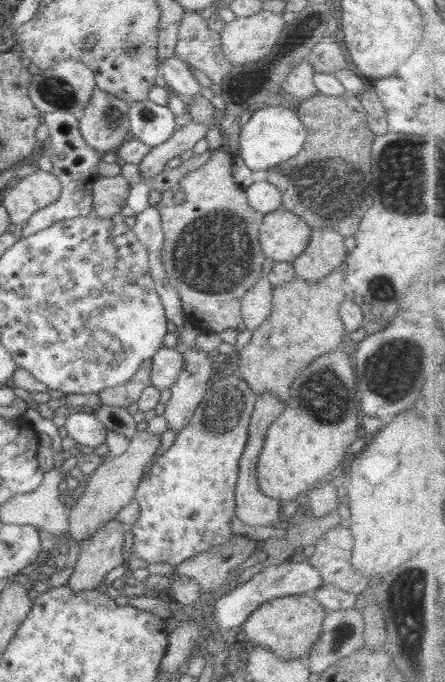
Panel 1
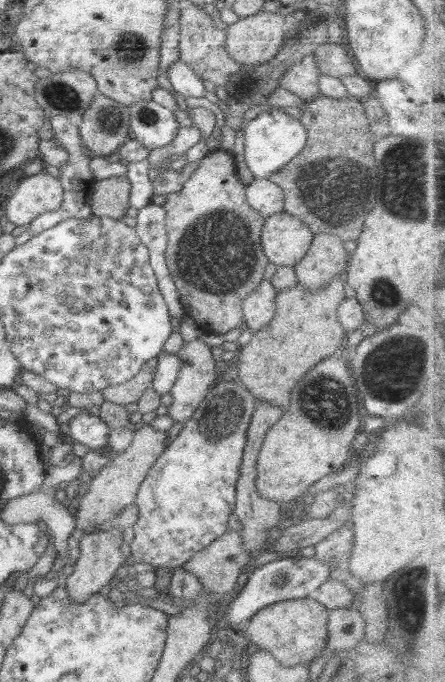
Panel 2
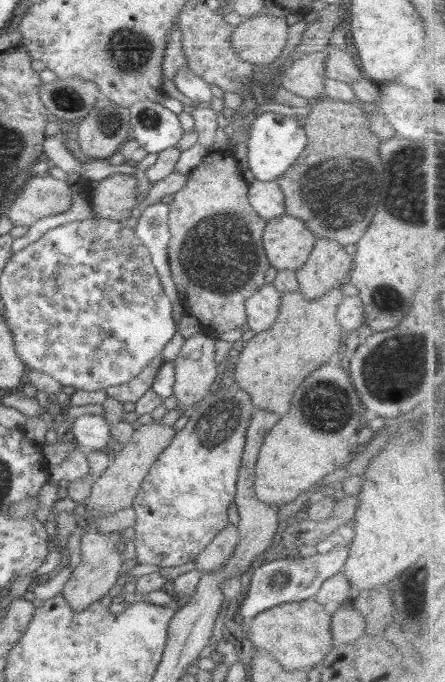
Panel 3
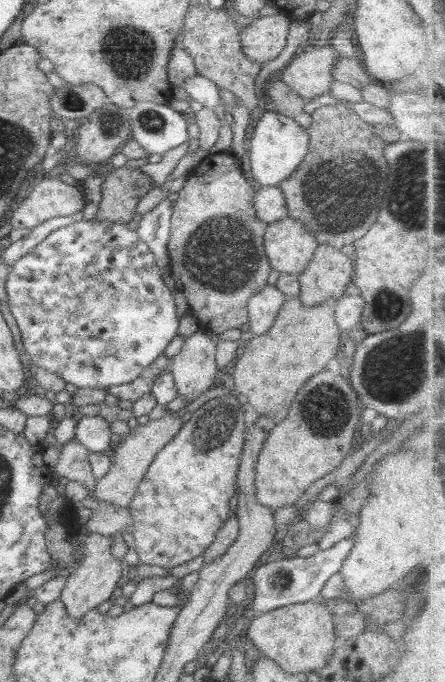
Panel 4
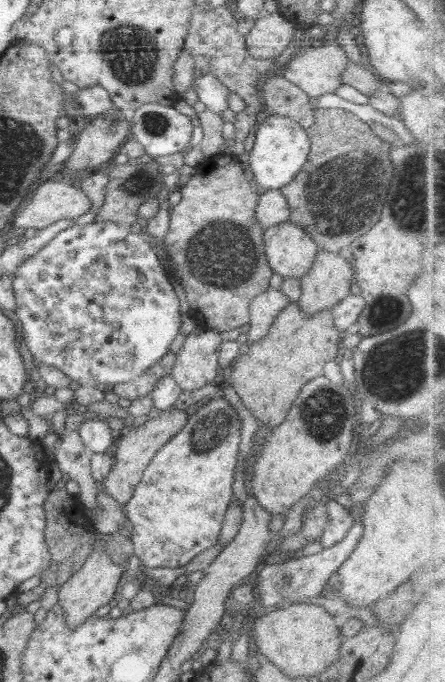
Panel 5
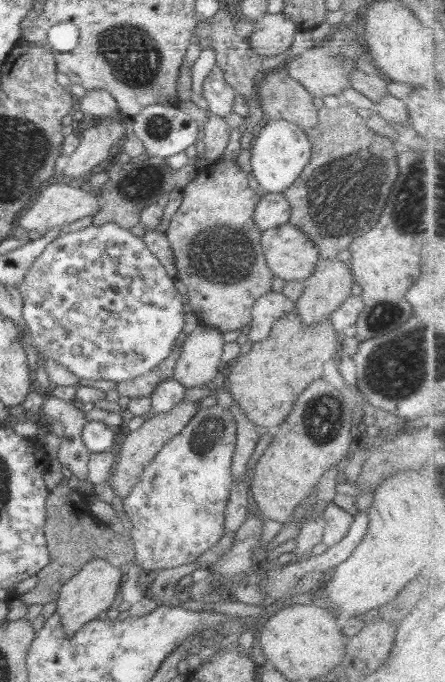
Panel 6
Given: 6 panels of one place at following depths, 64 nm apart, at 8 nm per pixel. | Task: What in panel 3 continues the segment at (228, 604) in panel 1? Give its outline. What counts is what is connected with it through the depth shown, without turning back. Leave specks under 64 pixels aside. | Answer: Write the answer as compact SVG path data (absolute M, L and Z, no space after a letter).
M339 544L330 549L326 554L317 553L310 557L287 559L283 555L276 560L267 560L255 565L254 573L250 580L250 588L237 610L236 615L247 622L259 612L272 608L273 606L292 602L303 601L314 598L320 590L322 583L336 573L342 573L348 558L350 549L348 544Z

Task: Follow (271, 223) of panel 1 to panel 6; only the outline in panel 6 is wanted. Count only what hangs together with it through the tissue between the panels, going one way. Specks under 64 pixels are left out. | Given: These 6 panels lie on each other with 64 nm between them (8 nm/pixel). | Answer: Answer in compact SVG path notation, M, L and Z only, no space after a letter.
M289 222L261 231L261 246L268 269L285 282L304 282L321 259L316 244Z

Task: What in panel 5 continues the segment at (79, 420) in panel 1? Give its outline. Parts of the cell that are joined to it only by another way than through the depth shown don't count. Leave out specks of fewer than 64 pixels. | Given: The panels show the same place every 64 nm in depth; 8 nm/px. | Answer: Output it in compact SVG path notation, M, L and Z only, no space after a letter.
M92 417L86 419L77 431L81 436L81 441L93 453L106 453L112 452L116 444L117 433L110 427L105 420Z

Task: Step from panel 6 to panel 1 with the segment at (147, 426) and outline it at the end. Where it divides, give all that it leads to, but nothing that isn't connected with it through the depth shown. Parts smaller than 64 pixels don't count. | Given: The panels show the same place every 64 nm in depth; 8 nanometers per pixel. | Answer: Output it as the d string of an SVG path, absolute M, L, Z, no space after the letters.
M140 431L130 439L127 450L118 456L108 456L104 462L91 474L87 482L83 482L80 491L77 493L75 502L69 504L69 529L68 534L79 543L84 540L90 540L99 528L106 525L108 521L117 518L120 512L128 505L134 503L136 489L140 484L144 474L144 468L148 466L148 462L154 462L153 456L156 454L160 446L160 435L151 433L150 431Z

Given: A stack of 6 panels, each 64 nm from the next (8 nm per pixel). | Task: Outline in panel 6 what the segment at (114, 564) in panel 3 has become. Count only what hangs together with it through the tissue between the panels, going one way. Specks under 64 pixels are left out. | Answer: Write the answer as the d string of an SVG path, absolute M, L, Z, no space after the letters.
M95 558L89 560L82 569L61 586L59 597L56 599L56 613L59 614L62 628L68 638L80 630L83 624L98 618L101 612L110 608L120 588L124 571L103 558Z

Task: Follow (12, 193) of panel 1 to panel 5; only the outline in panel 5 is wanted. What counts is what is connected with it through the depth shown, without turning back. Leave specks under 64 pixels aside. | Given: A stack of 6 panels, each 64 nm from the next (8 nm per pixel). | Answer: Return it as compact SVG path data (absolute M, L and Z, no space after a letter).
M63 176L44 182L30 196L32 196L32 200L27 207L18 210L12 220L12 224L17 229L36 228L39 231L59 220L74 220L82 214L86 214L92 206L92 201L86 196L86 193L82 189L74 187Z

